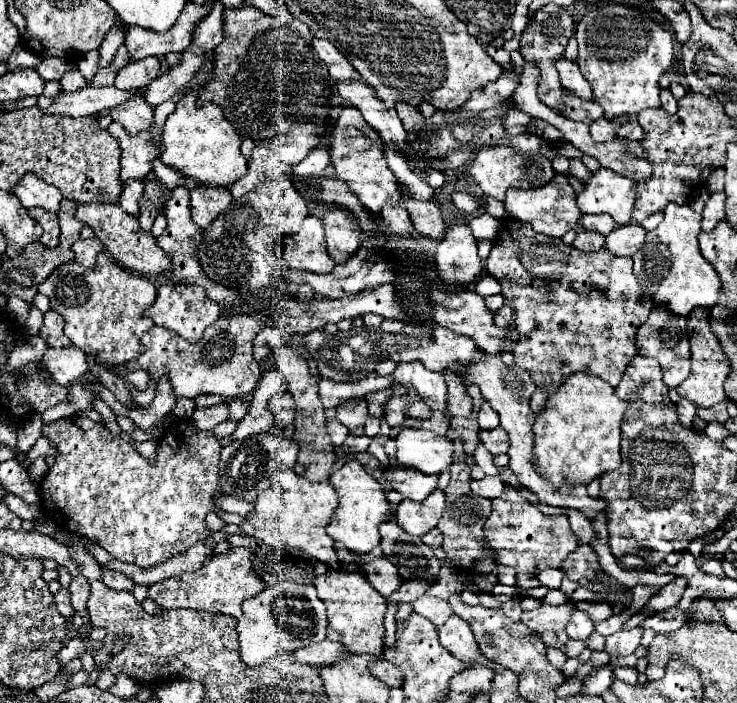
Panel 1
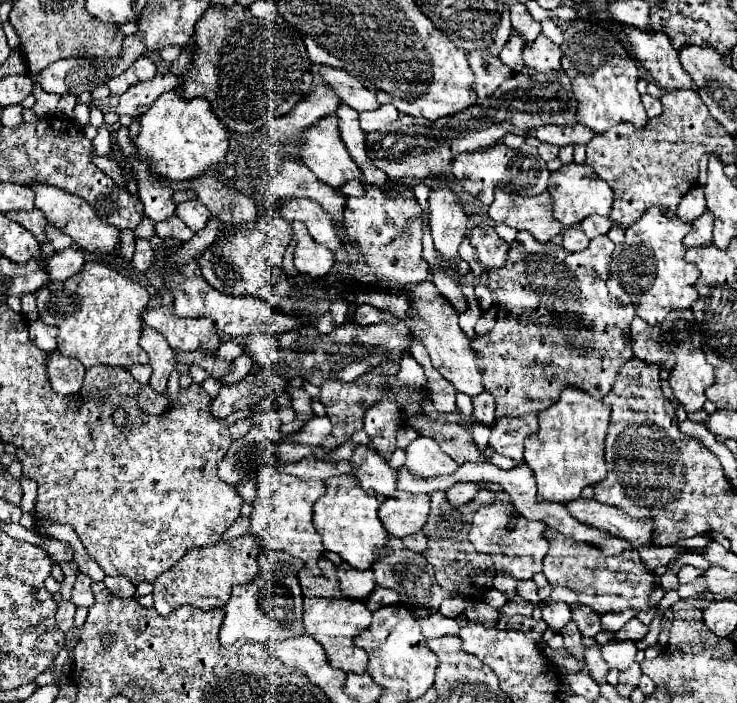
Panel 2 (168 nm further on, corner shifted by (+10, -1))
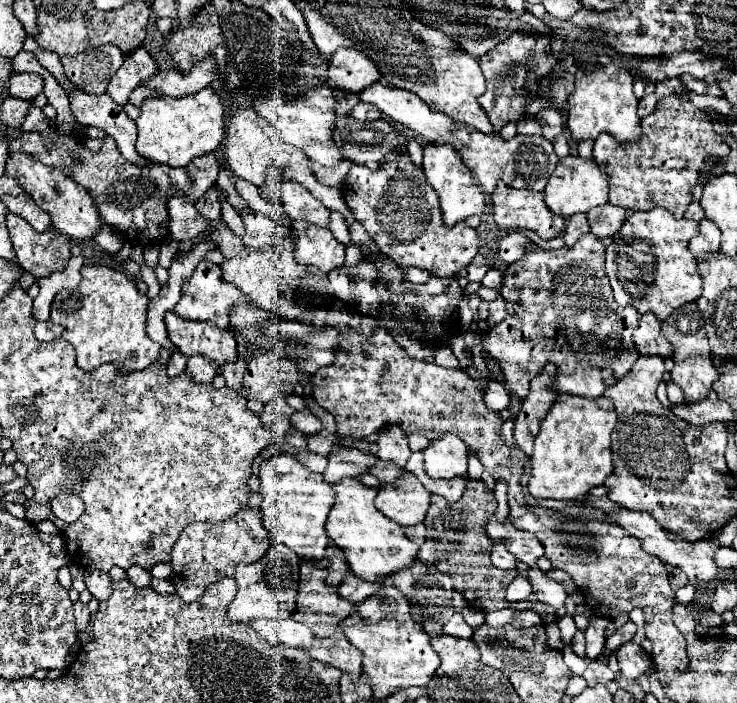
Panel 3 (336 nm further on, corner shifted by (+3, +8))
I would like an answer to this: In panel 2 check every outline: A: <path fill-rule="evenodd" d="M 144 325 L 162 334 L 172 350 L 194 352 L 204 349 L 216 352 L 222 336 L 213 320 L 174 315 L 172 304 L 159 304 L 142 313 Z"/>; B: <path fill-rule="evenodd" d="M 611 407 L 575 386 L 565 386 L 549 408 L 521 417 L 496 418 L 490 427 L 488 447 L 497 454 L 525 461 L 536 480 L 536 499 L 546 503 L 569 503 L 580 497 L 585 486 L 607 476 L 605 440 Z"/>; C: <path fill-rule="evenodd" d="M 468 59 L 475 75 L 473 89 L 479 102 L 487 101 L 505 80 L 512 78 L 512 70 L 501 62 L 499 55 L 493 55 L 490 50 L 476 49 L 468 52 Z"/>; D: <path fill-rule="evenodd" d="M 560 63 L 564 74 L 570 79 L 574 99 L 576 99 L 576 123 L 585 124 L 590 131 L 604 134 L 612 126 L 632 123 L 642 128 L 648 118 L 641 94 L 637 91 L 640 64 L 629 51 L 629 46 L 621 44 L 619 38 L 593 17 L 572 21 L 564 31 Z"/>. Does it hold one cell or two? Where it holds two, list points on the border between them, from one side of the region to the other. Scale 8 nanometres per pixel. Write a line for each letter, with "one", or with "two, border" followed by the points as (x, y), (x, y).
A: one
B: two, border (536, 415), (537, 429), (523, 441), (524, 460)
C: one
D: one

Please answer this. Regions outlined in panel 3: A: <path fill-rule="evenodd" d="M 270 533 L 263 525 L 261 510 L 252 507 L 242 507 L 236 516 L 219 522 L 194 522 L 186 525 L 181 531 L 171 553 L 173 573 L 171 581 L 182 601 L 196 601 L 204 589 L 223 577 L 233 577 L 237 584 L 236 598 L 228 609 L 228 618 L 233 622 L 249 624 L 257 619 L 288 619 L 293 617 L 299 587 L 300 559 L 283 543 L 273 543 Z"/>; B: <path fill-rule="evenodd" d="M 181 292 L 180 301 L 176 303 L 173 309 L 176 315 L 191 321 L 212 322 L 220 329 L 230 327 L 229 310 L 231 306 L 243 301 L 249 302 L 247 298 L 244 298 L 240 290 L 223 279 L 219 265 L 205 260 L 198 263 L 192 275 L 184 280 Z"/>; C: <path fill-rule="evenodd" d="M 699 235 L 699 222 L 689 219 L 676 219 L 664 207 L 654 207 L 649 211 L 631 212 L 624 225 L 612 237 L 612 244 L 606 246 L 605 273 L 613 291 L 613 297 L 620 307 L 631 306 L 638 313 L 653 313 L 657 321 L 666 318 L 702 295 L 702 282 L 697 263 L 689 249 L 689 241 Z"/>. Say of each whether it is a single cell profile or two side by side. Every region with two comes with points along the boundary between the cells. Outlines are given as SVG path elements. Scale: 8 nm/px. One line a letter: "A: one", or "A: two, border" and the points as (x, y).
A: two, border (272, 542), (254, 562), (239, 562), (234, 567), (233, 576)
B: one
C: one

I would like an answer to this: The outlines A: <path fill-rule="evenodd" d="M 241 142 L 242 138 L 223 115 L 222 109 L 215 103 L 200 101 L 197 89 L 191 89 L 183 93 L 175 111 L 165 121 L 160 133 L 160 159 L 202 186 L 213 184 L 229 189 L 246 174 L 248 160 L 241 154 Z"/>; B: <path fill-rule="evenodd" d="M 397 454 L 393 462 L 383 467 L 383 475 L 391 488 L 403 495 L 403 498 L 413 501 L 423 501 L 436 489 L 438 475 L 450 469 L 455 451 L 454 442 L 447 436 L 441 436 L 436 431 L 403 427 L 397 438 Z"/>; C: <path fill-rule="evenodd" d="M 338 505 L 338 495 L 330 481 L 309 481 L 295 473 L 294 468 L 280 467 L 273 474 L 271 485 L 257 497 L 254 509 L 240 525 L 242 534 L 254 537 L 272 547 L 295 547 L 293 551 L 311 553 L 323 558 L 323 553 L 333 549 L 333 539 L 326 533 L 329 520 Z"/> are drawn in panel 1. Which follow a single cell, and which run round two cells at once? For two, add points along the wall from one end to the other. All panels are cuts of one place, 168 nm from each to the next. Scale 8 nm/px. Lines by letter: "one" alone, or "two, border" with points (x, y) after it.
A: one
B: two, border (394, 461), (400, 462), (403, 465), (415, 466), (425, 474), (437, 475)
C: one

